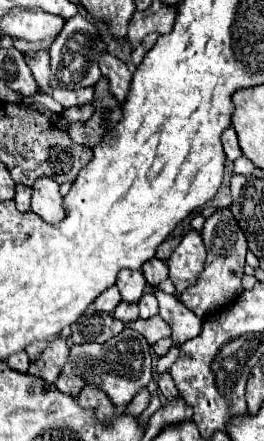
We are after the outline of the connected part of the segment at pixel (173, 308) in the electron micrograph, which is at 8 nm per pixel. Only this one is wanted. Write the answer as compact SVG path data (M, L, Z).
M153 288L155 298L159 300L159 316L167 320L173 328L173 342L183 344L185 340L197 336L201 332L203 320L199 320L187 306L179 304L179 298L173 294L167 294L159 288Z

